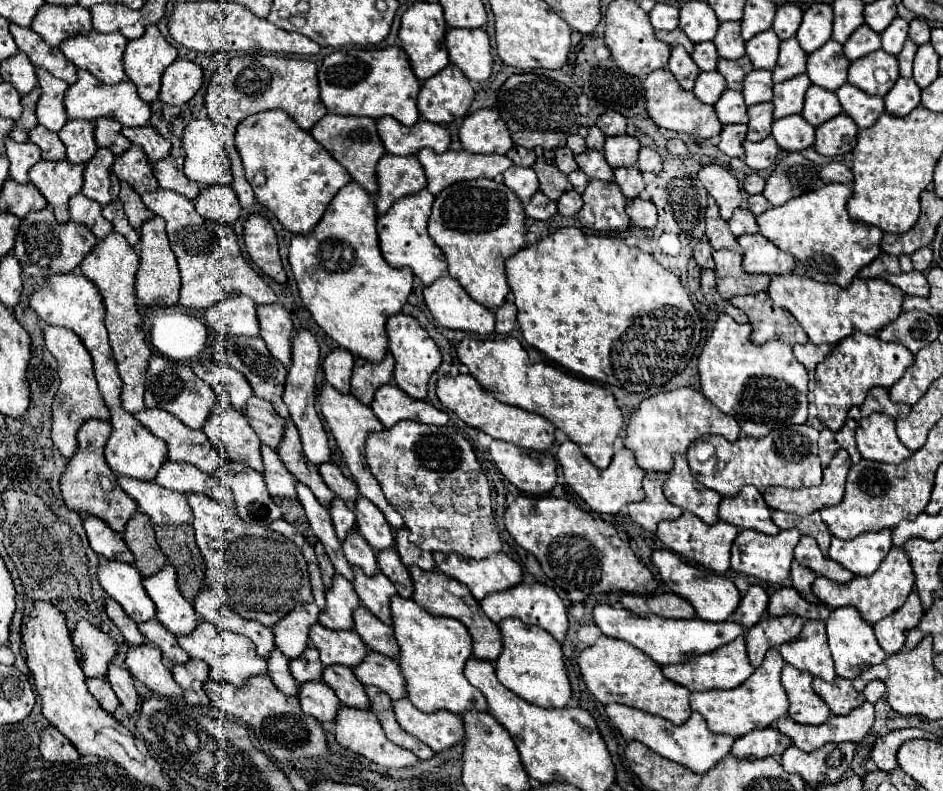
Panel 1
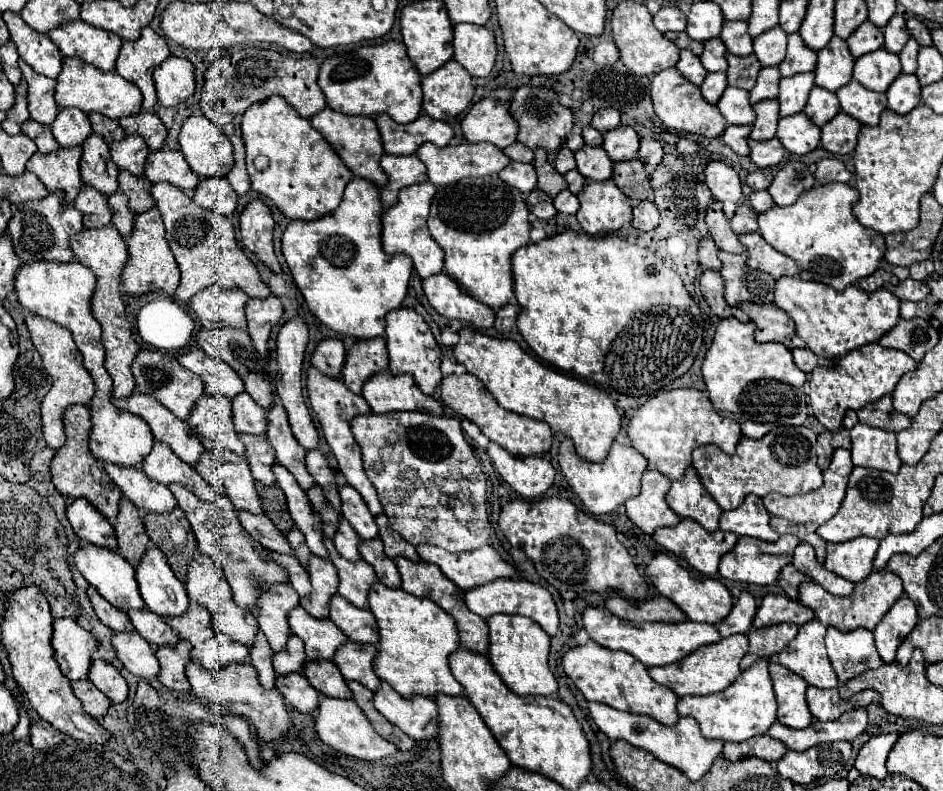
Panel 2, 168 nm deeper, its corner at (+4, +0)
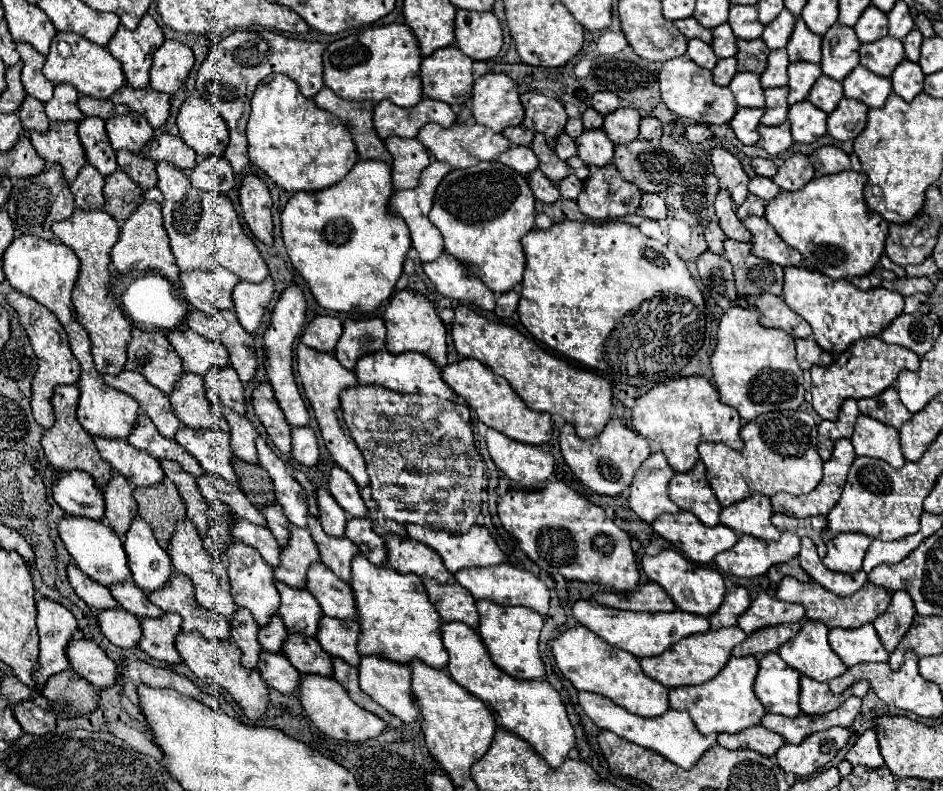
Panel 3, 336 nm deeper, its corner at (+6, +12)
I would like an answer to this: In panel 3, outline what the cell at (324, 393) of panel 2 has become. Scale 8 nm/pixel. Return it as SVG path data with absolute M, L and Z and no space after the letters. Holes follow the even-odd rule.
M299 343L299 347L297 347L297 371L299 371L301 383L303 383L305 395L307 395L309 403L311 403L313 411L315 411L315 417L317 417L317 423L319 423L319 429L321 429L321 437L323 437L323 441L325 441L331 457L333 457L333 461L339 467L343 467L353 477L353 481L359 487L369 487L369 477L367 477L363 455L361 455L359 447L355 445L349 429L341 421L339 395L341 395L343 389L359 385L355 373L343 369L333 353L319 353L319 351L303 345L303 343Z

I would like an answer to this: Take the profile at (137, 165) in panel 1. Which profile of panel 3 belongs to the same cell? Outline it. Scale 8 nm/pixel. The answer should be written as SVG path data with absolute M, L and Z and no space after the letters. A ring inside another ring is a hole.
M137 113L111 117L105 121L105 127L107 127L111 147L115 151L125 149L125 151L137 153L153 137L153 127L147 123L145 117L141 117Z

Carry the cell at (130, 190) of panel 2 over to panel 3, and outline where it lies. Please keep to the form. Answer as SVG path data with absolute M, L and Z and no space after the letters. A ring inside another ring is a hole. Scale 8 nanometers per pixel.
M117 151L117 165L121 171L125 171L143 191L153 189L157 185L157 173L155 163L151 159L145 159L131 151Z

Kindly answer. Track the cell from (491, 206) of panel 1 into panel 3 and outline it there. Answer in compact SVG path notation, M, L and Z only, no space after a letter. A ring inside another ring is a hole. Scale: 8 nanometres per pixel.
M499 161L453 169L437 187L429 221L441 231L445 251L475 269L489 291L501 295L521 283L525 271L521 237L535 227L535 197L521 173Z

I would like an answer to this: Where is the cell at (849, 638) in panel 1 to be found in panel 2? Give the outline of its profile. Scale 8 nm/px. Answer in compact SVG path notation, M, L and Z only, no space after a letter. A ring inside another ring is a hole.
M829 627L825 635L825 645L827 645L831 665L839 677L839 683L857 677L867 669L877 669L883 665L875 649L871 631L855 629L855 631L841 633Z

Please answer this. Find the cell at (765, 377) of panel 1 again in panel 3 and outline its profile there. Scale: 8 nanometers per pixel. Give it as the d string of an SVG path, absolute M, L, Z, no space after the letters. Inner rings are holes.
M739 305L731 307L723 313L717 331L717 345L711 355L711 371L713 381L717 385L719 397L725 405L739 411L743 421L753 421L755 417L769 411L795 411L803 403L803 369L795 359L795 343L793 337L781 329L767 329L759 325L757 309L743 309Z

